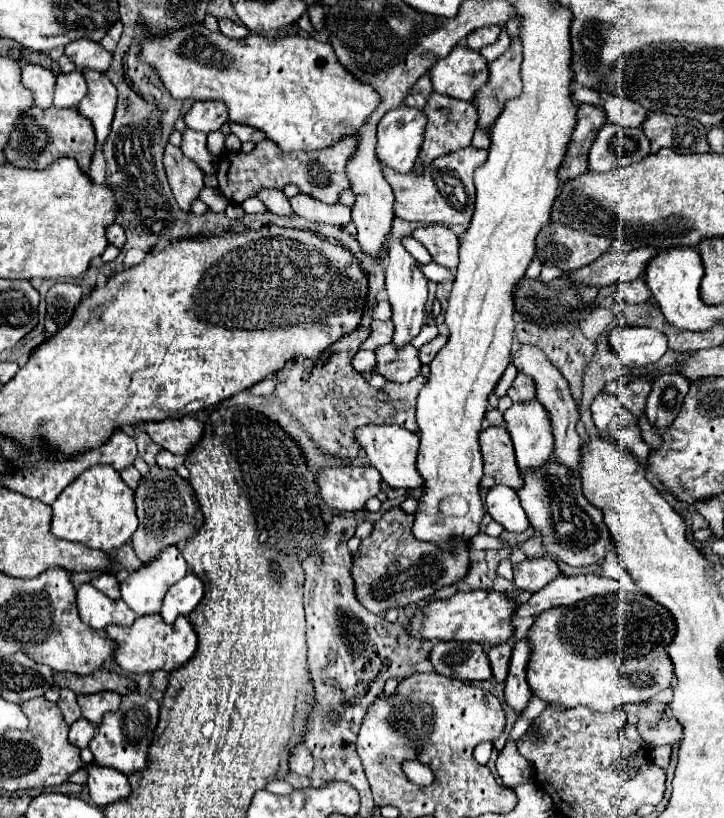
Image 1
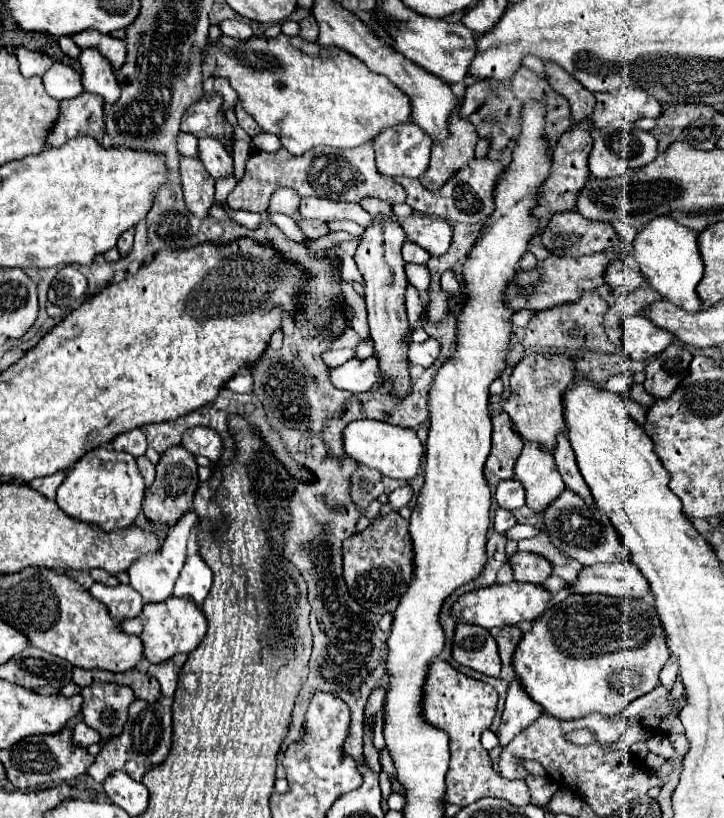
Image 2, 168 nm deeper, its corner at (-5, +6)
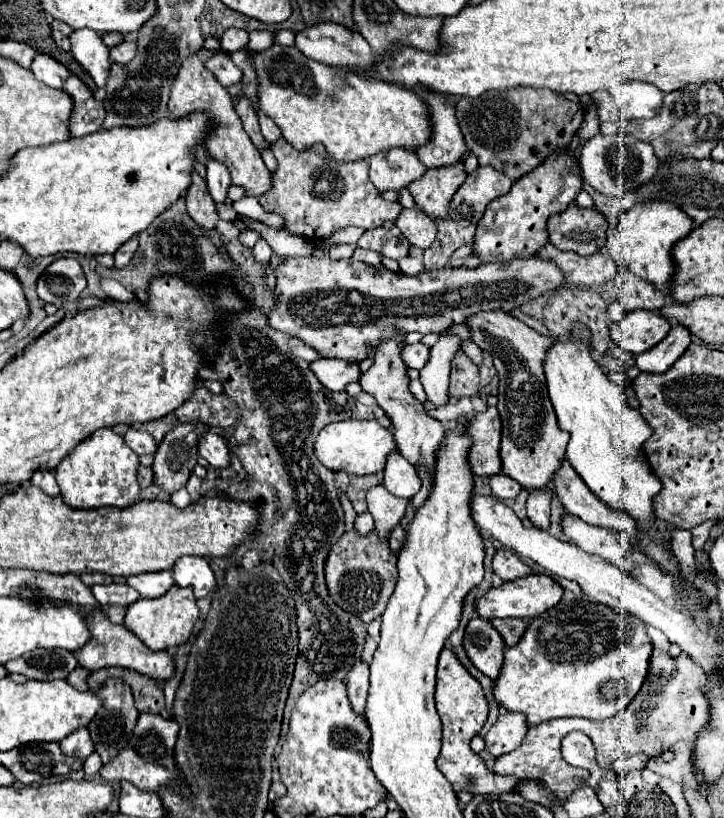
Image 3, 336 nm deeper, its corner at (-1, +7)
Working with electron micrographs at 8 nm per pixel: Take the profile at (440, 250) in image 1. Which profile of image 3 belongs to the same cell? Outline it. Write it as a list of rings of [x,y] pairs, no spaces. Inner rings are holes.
[[[418,207],[402,209],[400,217],[396,219],[396,227],[408,239],[410,245],[428,249],[436,239],[436,223]]]

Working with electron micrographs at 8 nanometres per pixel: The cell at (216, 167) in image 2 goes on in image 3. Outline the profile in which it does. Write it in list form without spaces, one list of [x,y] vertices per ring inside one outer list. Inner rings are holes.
[[[210,161],[208,163],[208,189],[210,189],[210,195],[216,203],[226,203],[226,197],[228,197],[228,187],[232,185],[230,181],[230,173],[228,169],[218,163],[218,161]]]

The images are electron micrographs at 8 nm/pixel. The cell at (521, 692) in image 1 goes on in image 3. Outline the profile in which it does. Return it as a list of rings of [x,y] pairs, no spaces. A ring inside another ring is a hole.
[[[502,711],[498,721],[492,725],[492,729],[484,737],[486,751],[494,757],[510,753],[524,741],[526,731],[528,731],[528,727],[526,727],[524,715]]]

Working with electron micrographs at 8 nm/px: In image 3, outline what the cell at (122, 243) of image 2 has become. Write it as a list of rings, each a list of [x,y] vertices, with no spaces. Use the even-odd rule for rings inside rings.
[[[132,237],[132,241],[126,241],[126,243],[124,243],[116,253],[114,253],[114,259],[116,259],[114,267],[118,267],[118,269],[126,267],[126,265],[130,263],[130,259],[134,257],[136,249],[138,249],[138,239],[136,239],[136,237]]]

